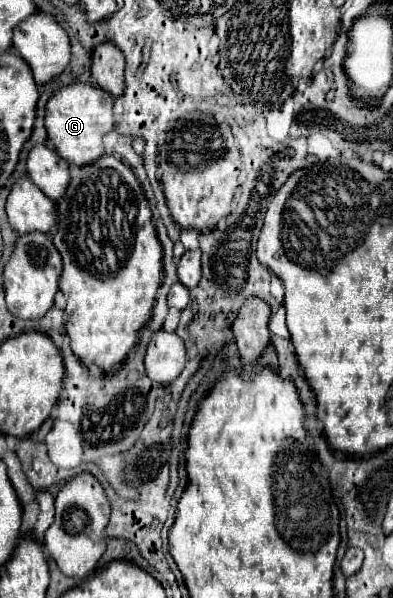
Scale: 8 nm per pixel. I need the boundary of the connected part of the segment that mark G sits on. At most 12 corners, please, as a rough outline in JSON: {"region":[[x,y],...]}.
{"region":[[69,83],[45,107],[45,129],[73,165],[103,157],[113,97]]}

